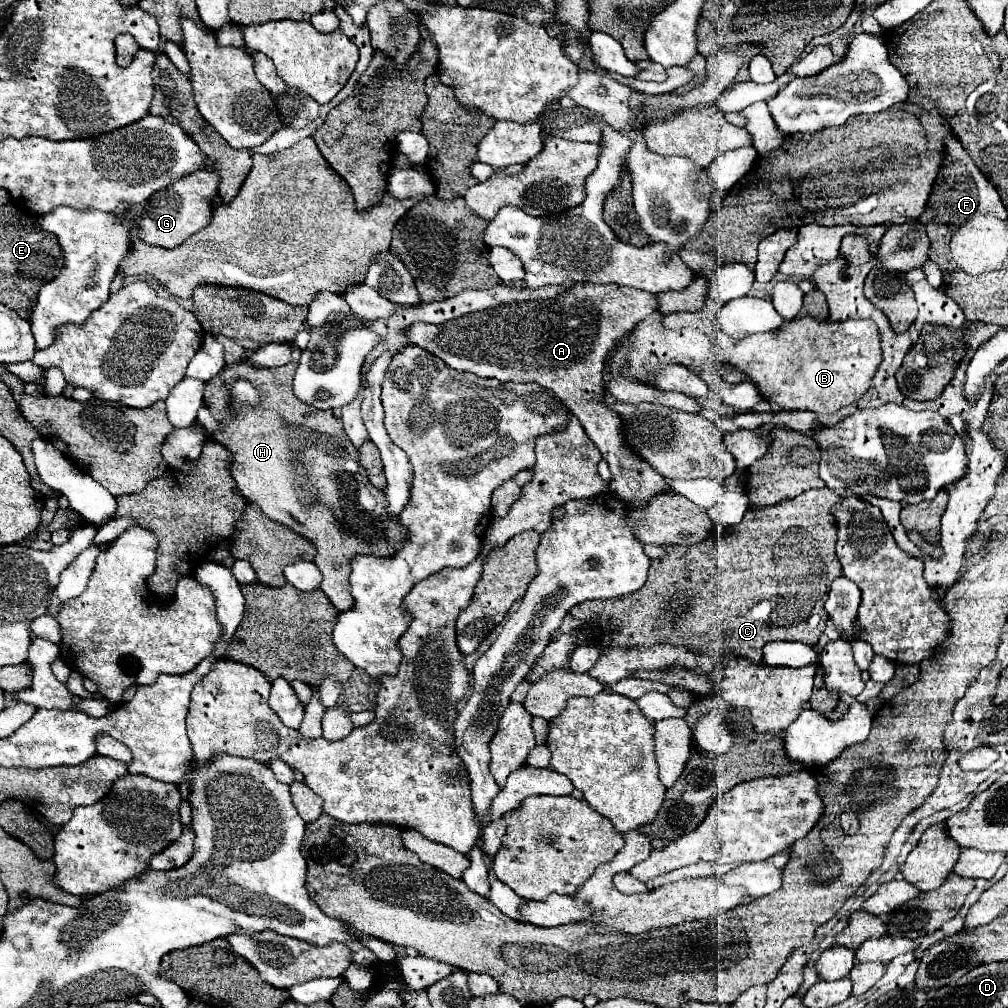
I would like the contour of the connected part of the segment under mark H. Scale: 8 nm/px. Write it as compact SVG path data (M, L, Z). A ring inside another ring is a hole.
M291 344L291 350L293 352L289 364L281 368L253 368L245 362L227 364L213 380L205 382L205 406L217 416L217 420L221 420L221 430L213 432L213 438L231 452L229 470L245 500L257 504L271 520L289 526L291 530L315 544L315 562L323 574L321 590L337 610L349 610L353 604L347 582L351 570L349 558L353 558L355 554L373 554L383 558L393 556L395 550L401 546L405 528L401 528L397 516L393 518L385 512L385 494L367 480L365 468L361 468L359 458L355 456L355 446L345 436L341 420L335 418L331 410L317 410L295 398L291 382L297 370L301 350L297 344ZM239 378L253 382L255 388L261 392L259 406L245 410L231 408L229 386Z

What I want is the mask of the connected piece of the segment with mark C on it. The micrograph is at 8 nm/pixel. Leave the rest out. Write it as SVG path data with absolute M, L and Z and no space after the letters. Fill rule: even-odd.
M821 488L821 490L809 490L799 494L797 498L789 498L789 500L781 500L779 504L773 506L765 506L759 510L749 510L743 518L741 524L737 526L729 526L729 528L713 528L709 538L703 540L701 544L693 544L693 546L667 546L665 548L665 556L659 560L651 560L649 566L649 578L645 582L645 586L629 596L623 598L611 598L611 600L591 600L591 602L581 602L577 604L569 616L583 620L583 624L591 630L591 638L595 644L599 644L601 648L605 646L621 646L621 648L643 648L649 644L661 644L661 642L669 642L677 648L689 648L689 652L697 652L701 656L709 656L709 658L721 658L723 654L733 654L739 658L749 658L749 662L761 664L763 660L763 646L767 642L773 640L797 640L803 642L807 646L815 646L819 636L825 630L825 622L827 622L827 612L823 608L829 588L833 584L835 578L839 578L843 574L841 570L841 562L835 556L835 542L837 542L837 520L833 516L833 504L839 504L843 498L839 494L835 494L829 488Z

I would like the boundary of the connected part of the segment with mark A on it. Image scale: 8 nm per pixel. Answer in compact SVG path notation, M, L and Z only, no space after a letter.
M581 284L575 286L565 296L559 296L555 300L545 302L521 302L521 304L505 304L497 306L493 310L469 314L463 318L457 318L453 322L447 322L445 326L433 326L417 322L407 330L407 338L415 344L425 348L427 352L439 356L449 368L461 370L461 372L475 372L481 378L497 378L501 382L537 382L543 388L553 390L561 402L581 420L587 436L591 442L599 448L603 460L607 460L609 470L613 474L613 480L609 482L609 492L619 496L619 500L625 500L629 504L647 502L653 496L661 492L669 492L671 486L665 482L661 474L657 474L653 468L649 468L647 462L639 460L625 444L625 438L621 436L621 418L617 412L605 408L605 392L603 392L603 368L605 360L609 356L609 350L621 338L627 334L639 320L653 316L659 312L659 294L643 292L629 286L619 284Z

